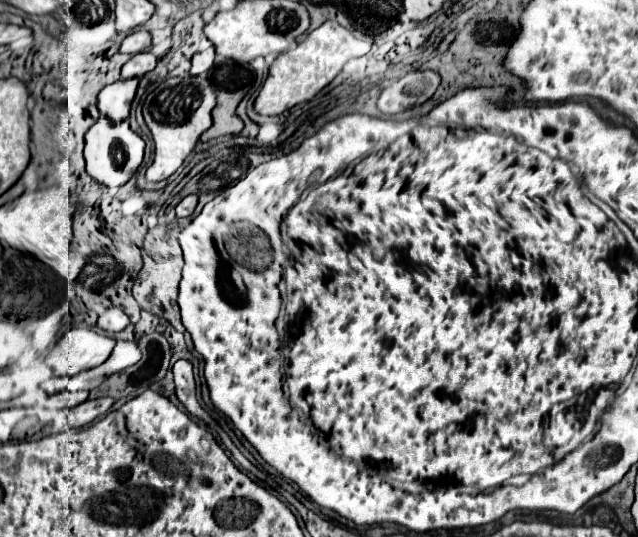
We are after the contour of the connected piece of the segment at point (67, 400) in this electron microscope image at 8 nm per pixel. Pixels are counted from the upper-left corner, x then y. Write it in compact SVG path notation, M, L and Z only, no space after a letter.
M82 390L82 392L60 392L56 396L50 396L46 406L48 408L74 408L74 406L82 404L86 398L88 398L86 390Z

